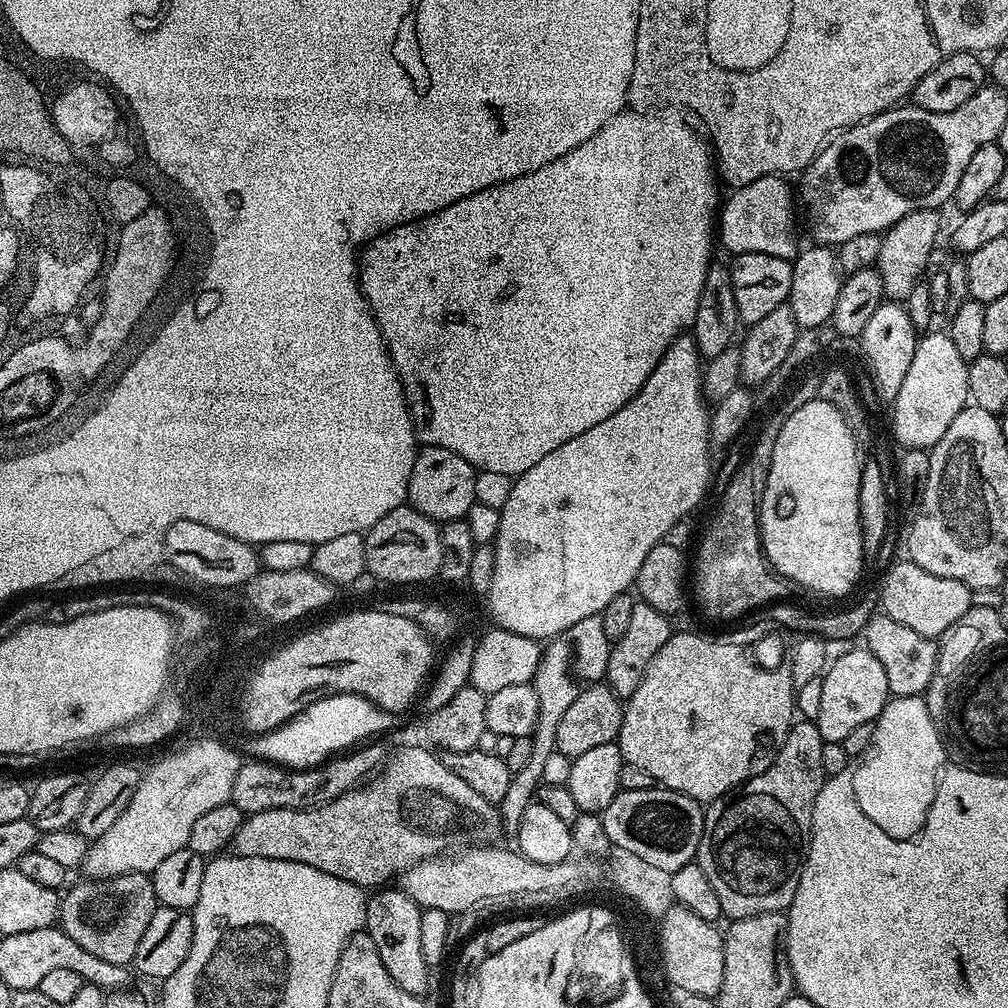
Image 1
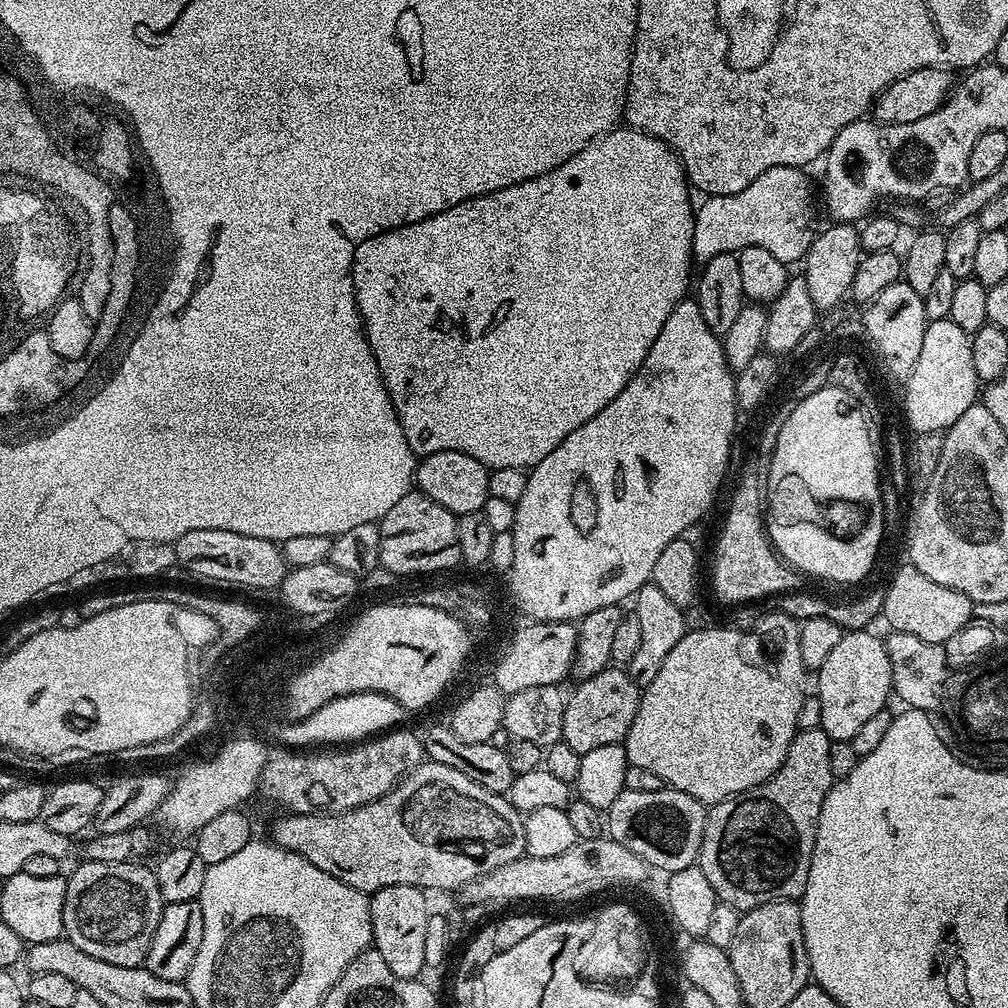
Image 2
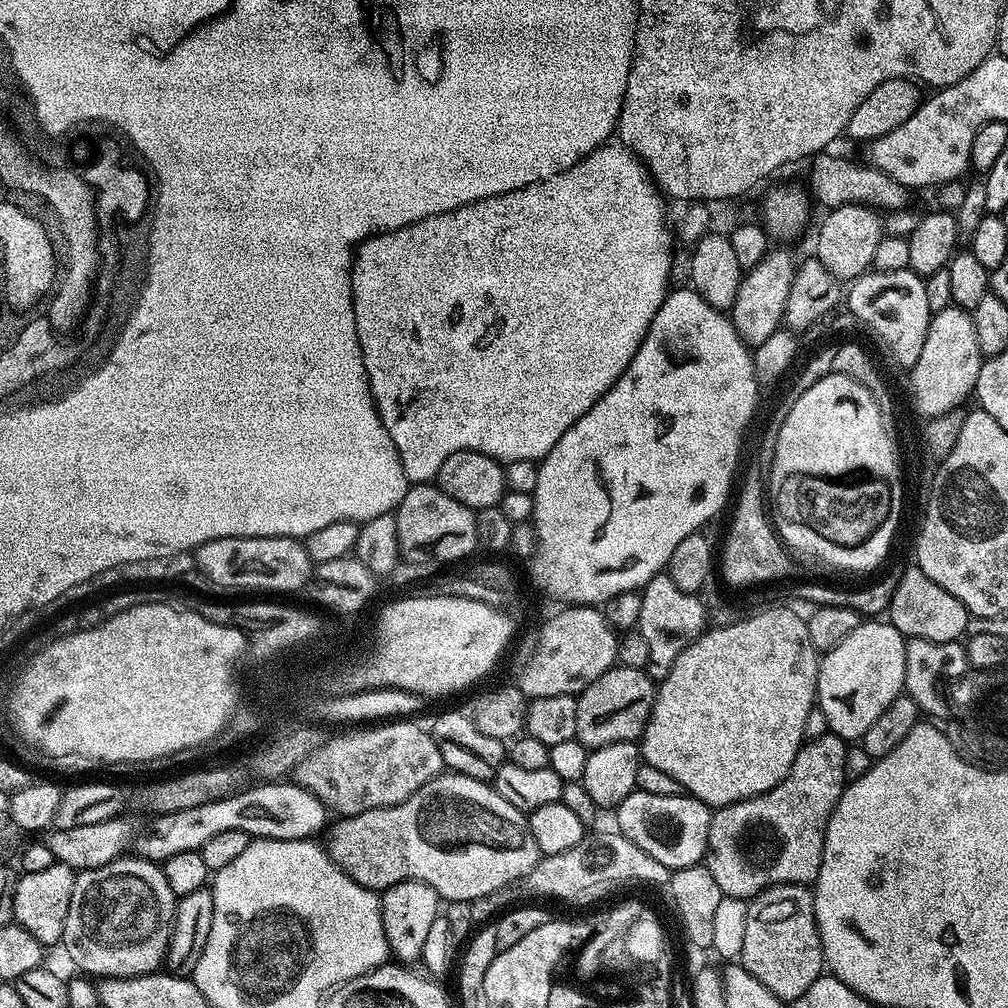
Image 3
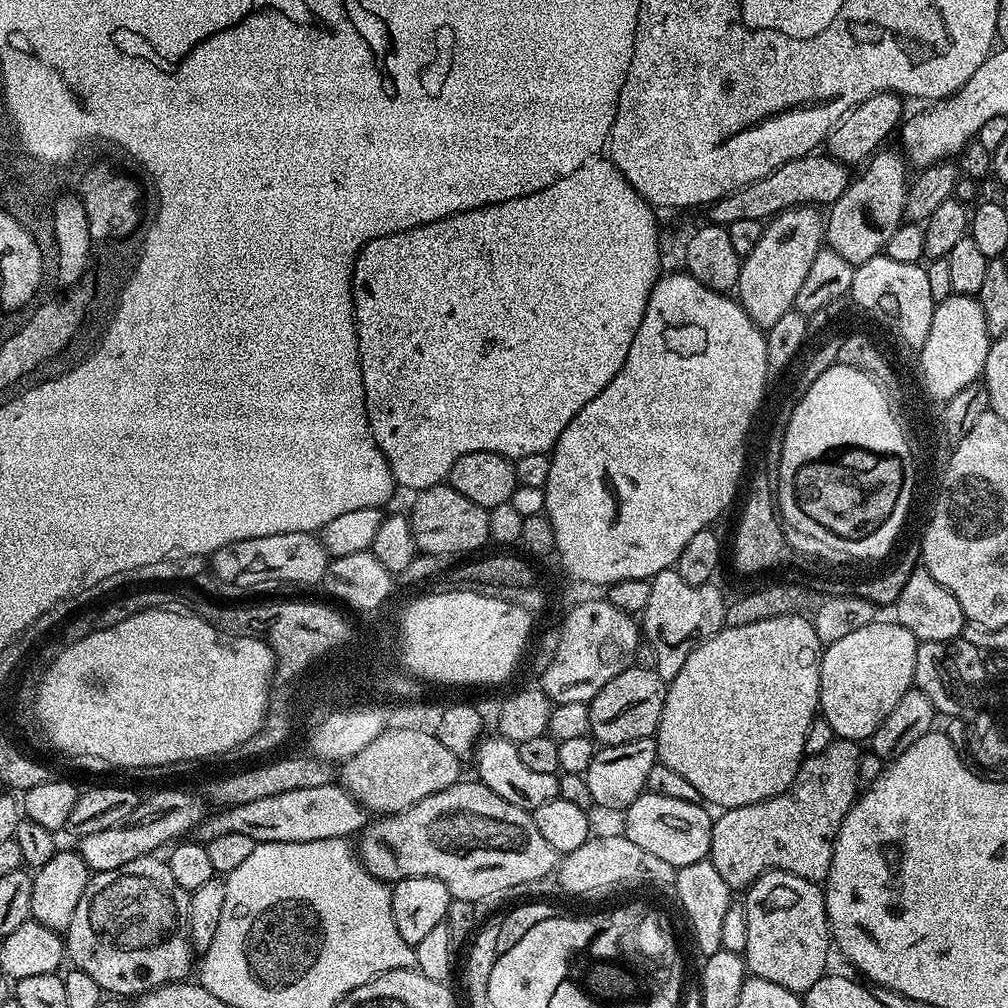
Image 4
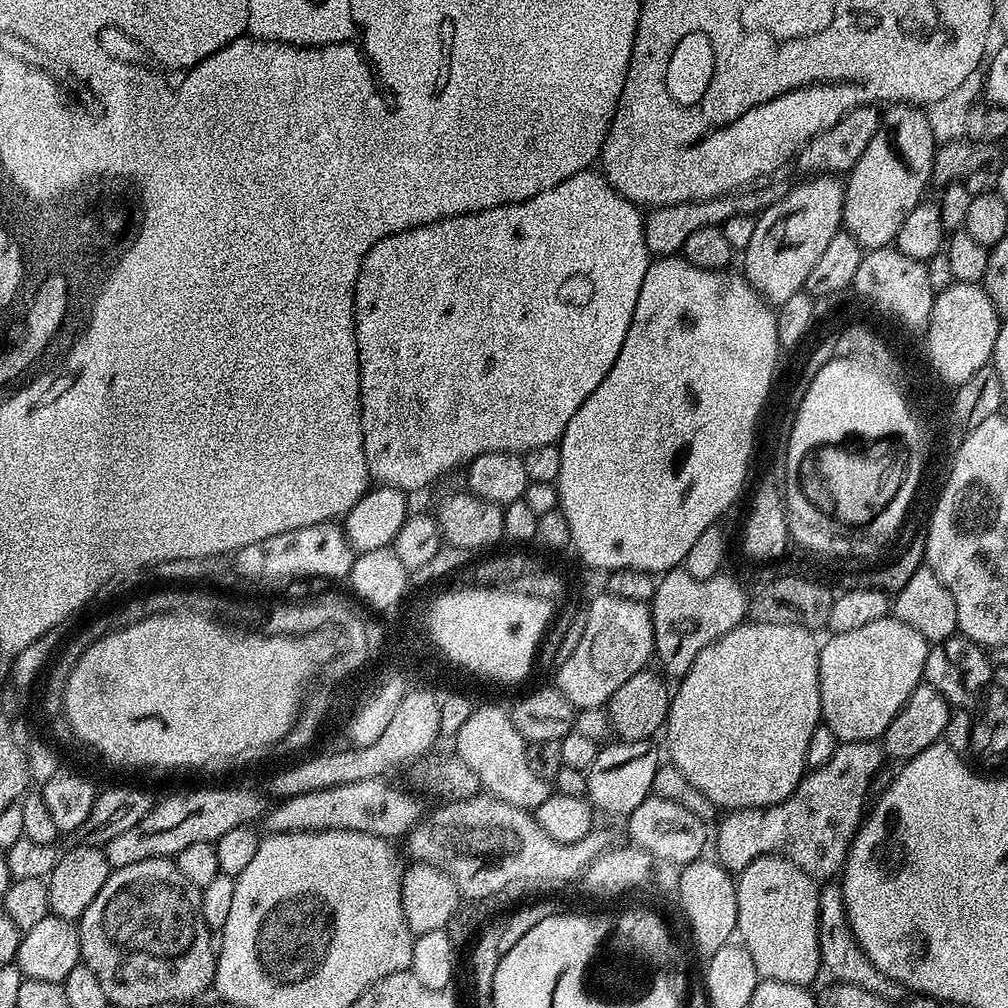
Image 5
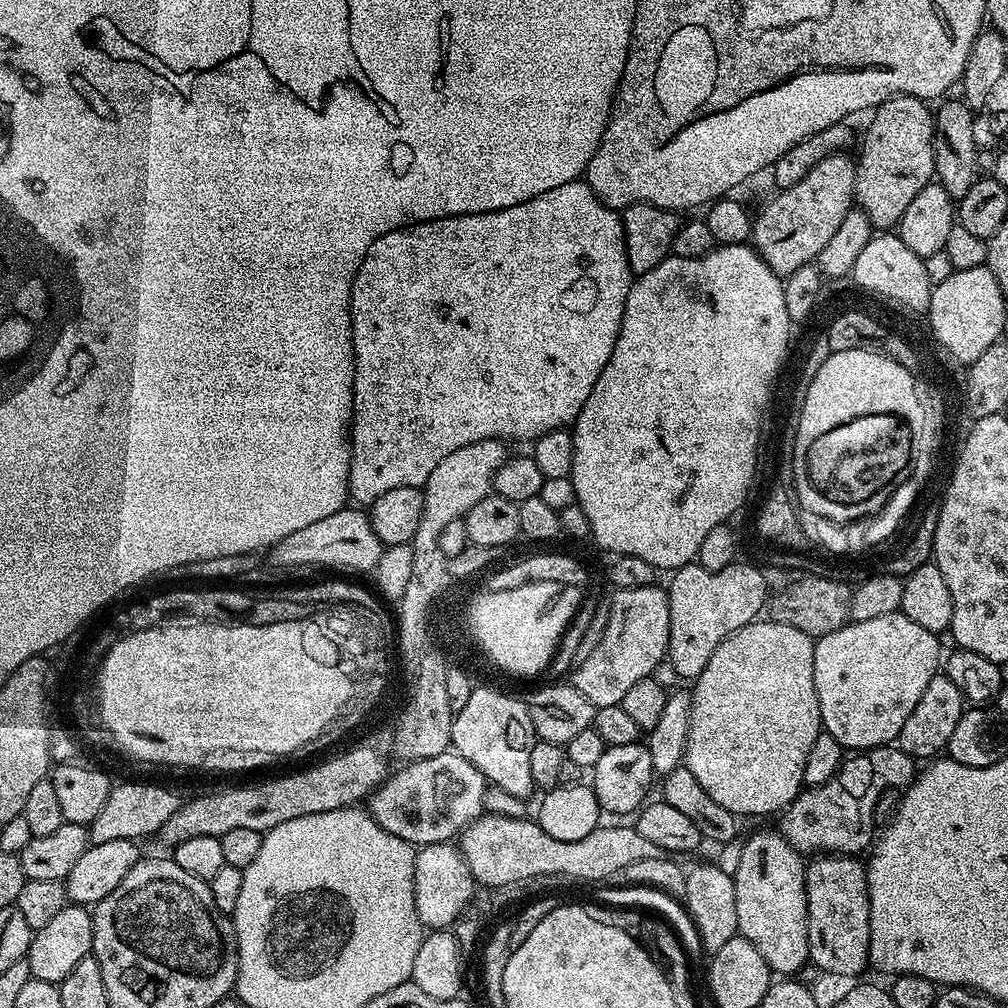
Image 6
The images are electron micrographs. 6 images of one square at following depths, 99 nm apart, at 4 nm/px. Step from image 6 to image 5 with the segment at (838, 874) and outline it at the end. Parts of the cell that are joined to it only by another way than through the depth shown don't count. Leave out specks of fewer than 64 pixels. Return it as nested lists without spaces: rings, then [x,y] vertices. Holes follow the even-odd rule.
[[[828,882],[820,888],[820,963],[825,973],[832,975],[833,981],[842,984],[853,984],[878,998],[890,1001],[894,1006],[903,1005],[906,999],[906,989],[897,980],[892,980],[862,950],[862,946],[854,938],[852,927],[846,914],[844,893],[841,885]]]

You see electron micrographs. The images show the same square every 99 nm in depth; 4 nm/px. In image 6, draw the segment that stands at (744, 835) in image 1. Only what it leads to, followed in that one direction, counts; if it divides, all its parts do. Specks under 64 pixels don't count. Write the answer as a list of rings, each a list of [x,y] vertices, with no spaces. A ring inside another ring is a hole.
[[[898,746],[853,751],[851,754],[845,755],[844,759],[840,761],[840,771],[833,780],[822,782],[822,786],[805,787],[792,799],[791,804],[779,813],[778,831],[781,836],[786,838],[786,842],[790,842],[790,846],[794,846],[794,850],[801,854],[860,854],[860,851],[864,847],[867,849],[874,840],[872,828],[874,829],[876,824],[878,798],[887,788],[907,789],[917,775],[917,761],[906,755]]]

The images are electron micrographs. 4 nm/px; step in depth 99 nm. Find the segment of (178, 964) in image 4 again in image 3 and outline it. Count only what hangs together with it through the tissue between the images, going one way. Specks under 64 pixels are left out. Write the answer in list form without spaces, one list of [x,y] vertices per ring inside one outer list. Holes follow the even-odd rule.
[[[128,859],[76,872],[62,949],[81,973],[92,978],[147,976],[165,963],[168,954],[178,898],[159,863]]]

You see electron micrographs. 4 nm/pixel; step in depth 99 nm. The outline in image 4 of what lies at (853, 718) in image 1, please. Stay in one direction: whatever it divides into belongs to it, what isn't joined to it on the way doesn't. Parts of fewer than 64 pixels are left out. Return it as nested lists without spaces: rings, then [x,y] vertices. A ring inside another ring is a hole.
[[[877,622],[823,649],[819,711],[839,739],[867,741],[878,730],[882,718],[898,706],[898,698],[913,687],[917,643],[916,636],[900,624]]]

